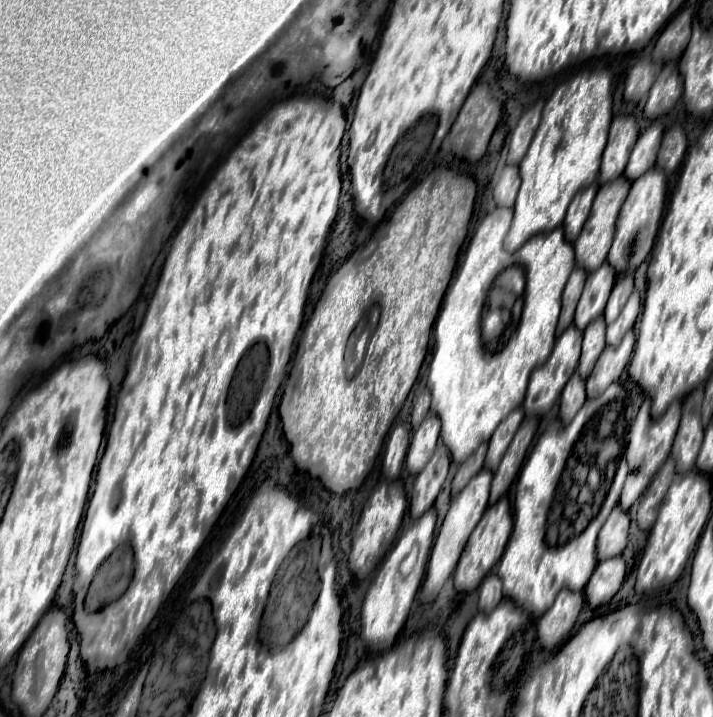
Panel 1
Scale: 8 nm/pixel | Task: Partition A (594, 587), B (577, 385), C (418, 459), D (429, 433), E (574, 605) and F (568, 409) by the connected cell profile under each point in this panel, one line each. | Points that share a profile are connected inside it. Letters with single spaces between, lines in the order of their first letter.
A
B F
C D
E

